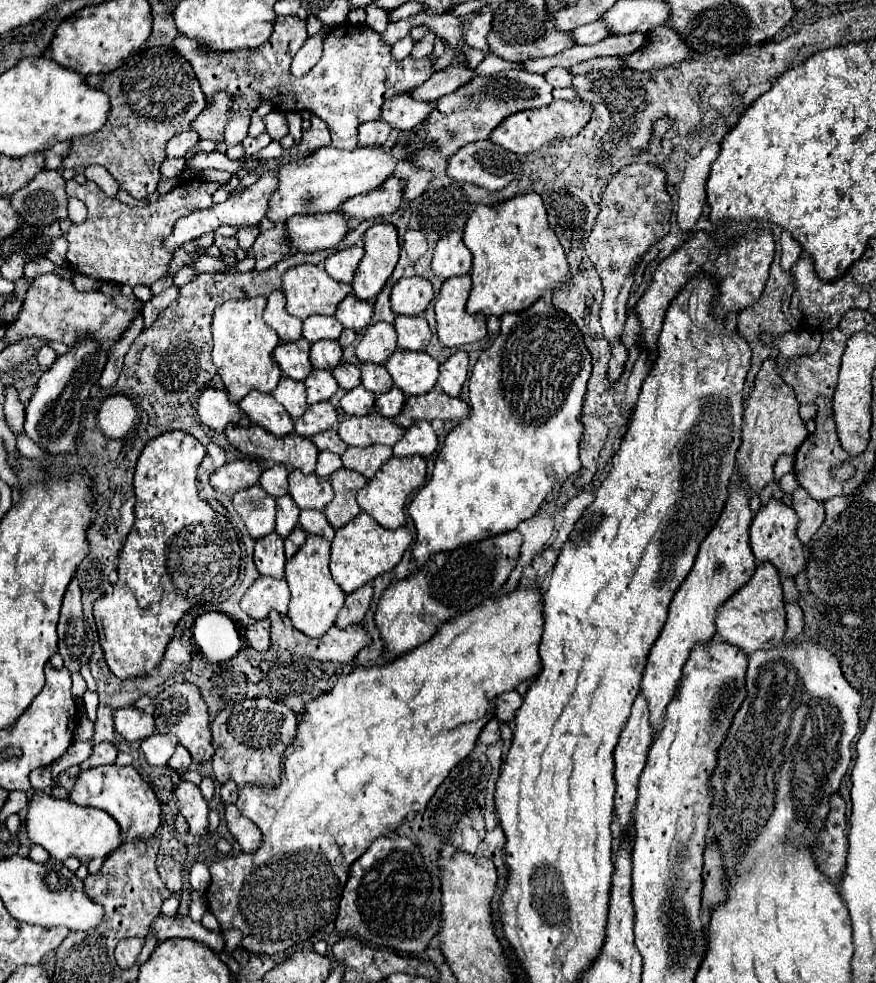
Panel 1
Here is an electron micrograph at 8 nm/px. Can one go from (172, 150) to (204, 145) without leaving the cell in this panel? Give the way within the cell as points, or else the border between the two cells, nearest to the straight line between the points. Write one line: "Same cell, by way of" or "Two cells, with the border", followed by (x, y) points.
Two cells, with the border (185, 157), (186, 153), (190, 151), (190, 149), (194, 148), (194, 146), (197, 145), (201, 140)

